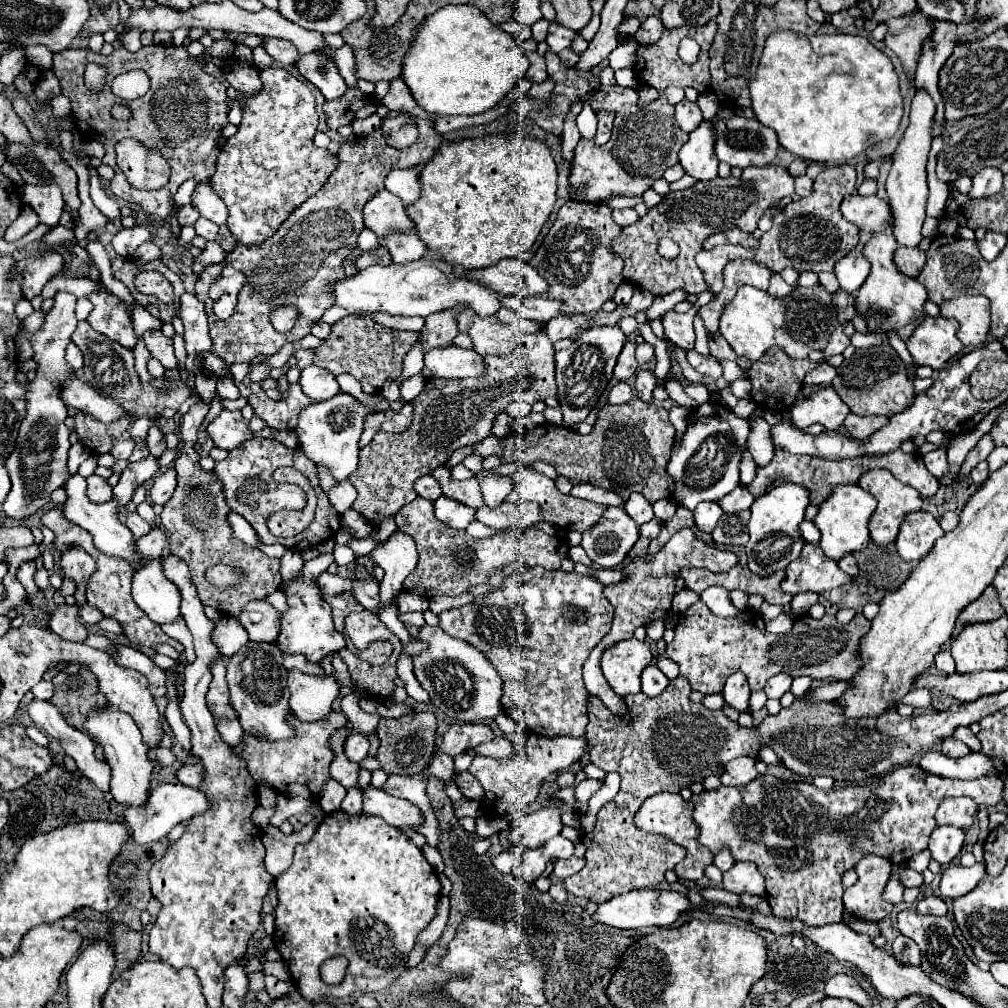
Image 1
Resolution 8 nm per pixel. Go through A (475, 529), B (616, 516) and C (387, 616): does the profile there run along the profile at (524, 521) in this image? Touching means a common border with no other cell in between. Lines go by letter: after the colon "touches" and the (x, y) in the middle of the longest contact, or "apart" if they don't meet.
A: touches (487, 525)
B: apart
C: apart

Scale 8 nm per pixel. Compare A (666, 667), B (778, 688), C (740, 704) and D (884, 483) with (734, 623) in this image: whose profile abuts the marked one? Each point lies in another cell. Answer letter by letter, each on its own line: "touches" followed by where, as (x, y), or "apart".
A: touches (671, 659)
B: touches (775, 675)
C: touches (733, 673)
D: apart

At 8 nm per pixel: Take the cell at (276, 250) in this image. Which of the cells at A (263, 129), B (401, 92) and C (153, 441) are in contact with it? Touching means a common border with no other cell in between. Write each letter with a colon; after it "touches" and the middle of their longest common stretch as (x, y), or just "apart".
A: touches (294, 208)
B: touches (424, 118)
C: apart

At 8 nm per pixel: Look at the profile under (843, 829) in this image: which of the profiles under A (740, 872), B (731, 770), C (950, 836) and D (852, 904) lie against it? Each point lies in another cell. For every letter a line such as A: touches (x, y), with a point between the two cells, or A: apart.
A: touches (758, 871)
B: touches (739, 785)
C: touches (930, 836)
D: touches (878, 855)

